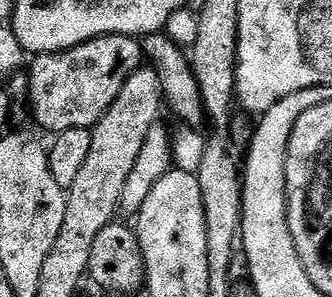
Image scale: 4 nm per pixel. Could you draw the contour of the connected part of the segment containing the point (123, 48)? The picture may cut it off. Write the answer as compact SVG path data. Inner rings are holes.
M129 35L101 36L67 51L34 56L27 75L27 103L32 117L50 133L94 127L144 57L140 40Z

